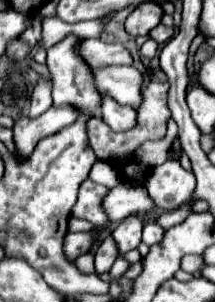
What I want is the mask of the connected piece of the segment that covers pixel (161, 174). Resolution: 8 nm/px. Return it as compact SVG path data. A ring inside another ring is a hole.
M169 159L155 167L141 185L147 189L147 195L159 211L173 211L191 197L191 191L195 189L195 175L185 171L179 161Z

